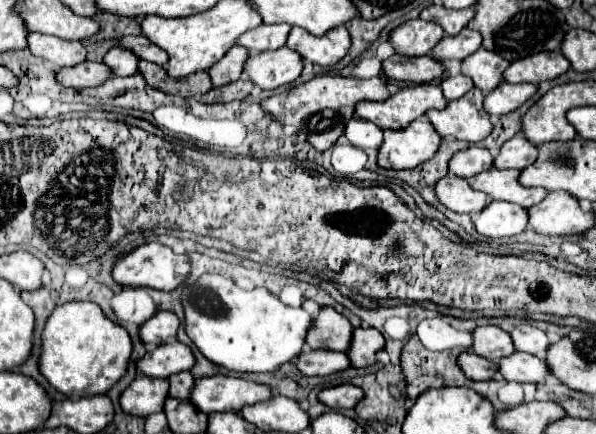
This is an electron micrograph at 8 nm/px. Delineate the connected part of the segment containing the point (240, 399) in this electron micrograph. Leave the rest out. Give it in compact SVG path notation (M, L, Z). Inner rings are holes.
M209 376L197 380L193 386L191 402L205 414L213 412L235 412L239 414L243 406L253 406L257 402L271 400L275 390L265 384L257 384L245 378L233 376Z

